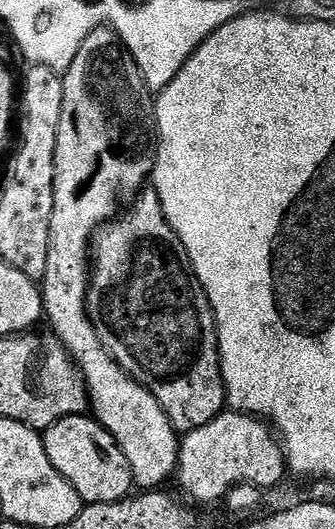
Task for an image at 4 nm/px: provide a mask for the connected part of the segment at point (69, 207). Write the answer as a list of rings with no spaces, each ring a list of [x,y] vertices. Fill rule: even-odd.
[[[109,27],[91,29],[81,38],[76,59],[72,61],[72,67],[61,74],[61,79],[64,103],[60,107],[60,131],[56,135],[54,206],[48,239],[48,263],[40,282],[42,312],[45,320],[50,320],[49,332],[70,352],[71,359],[82,374],[93,416],[110,432],[112,439],[116,439],[120,451],[124,451],[124,459],[128,459],[135,486],[142,491],[154,491],[165,486],[162,484],[177,474],[180,435],[172,427],[168,415],[164,415],[164,407],[160,407],[157,399],[125,369],[121,369],[115,363],[114,356],[98,342],[94,324],[86,316],[86,286],[90,284],[92,272],[92,265],[88,260],[92,253],[92,238],[107,222],[117,218],[123,207],[129,206],[143,192],[145,185],[142,184],[145,181],[147,184],[152,177],[154,157],[151,153],[156,141],[152,105],[149,100],[146,102],[142,73],[138,70],[133,55]]]

